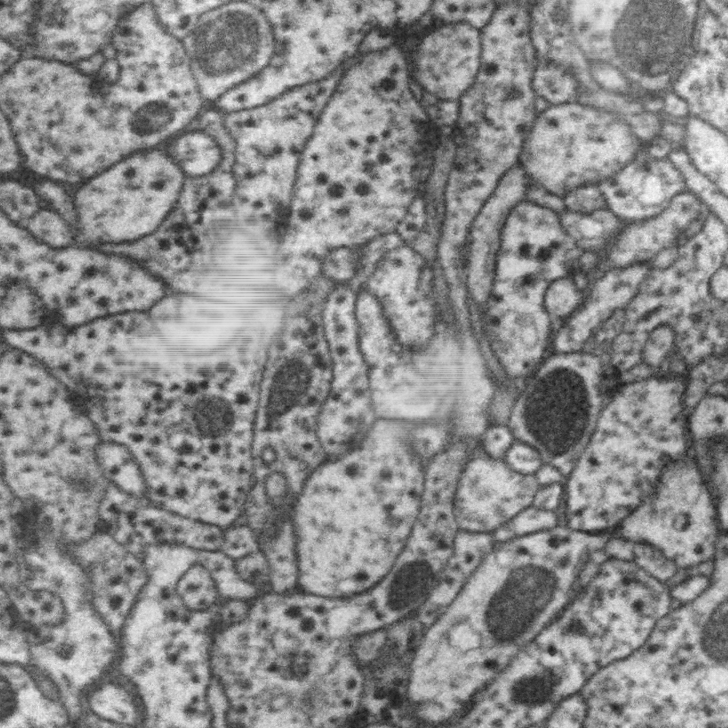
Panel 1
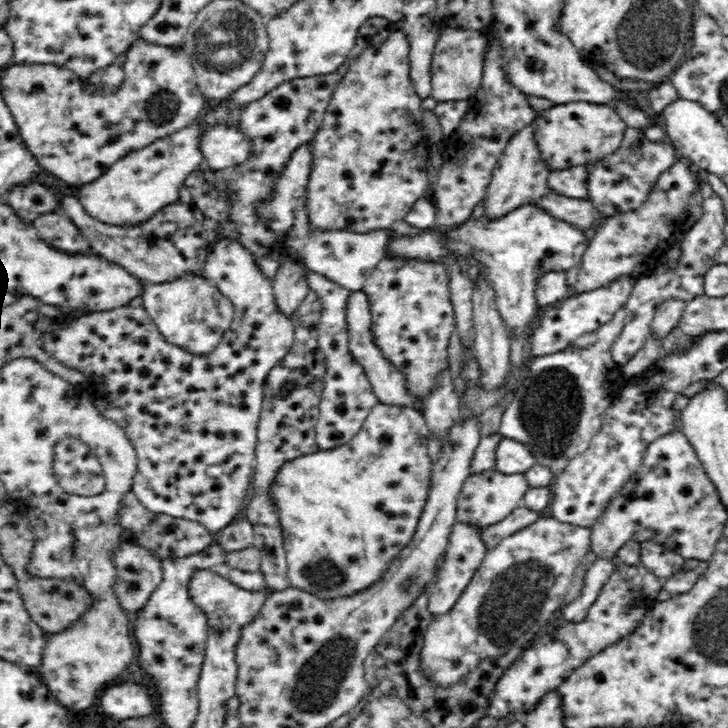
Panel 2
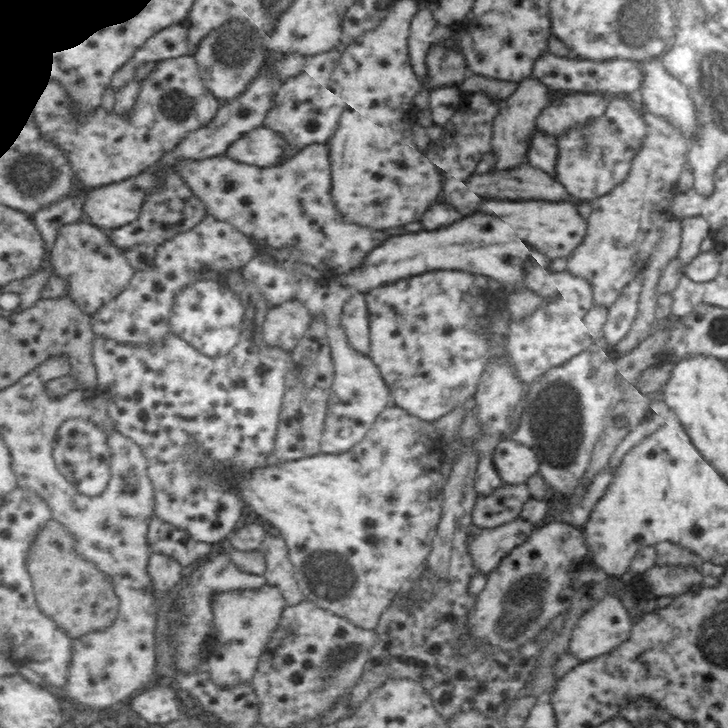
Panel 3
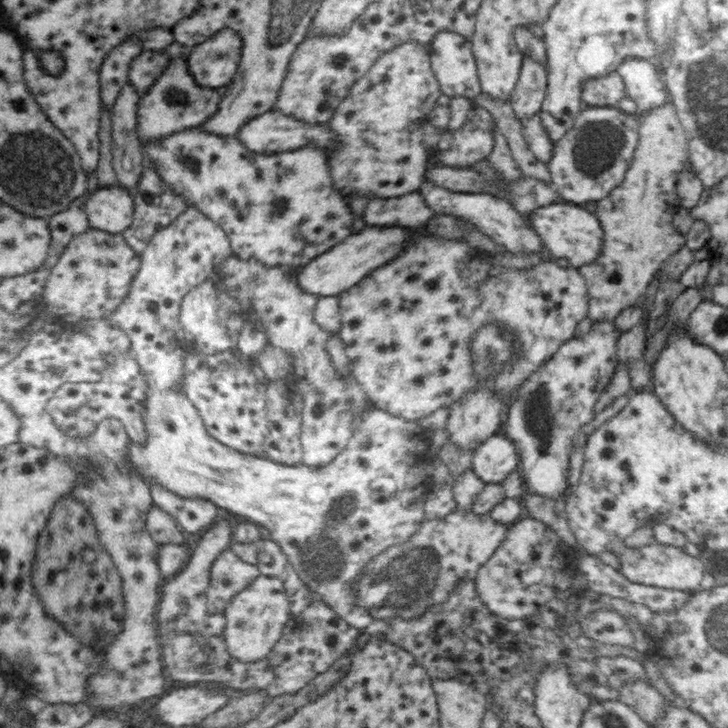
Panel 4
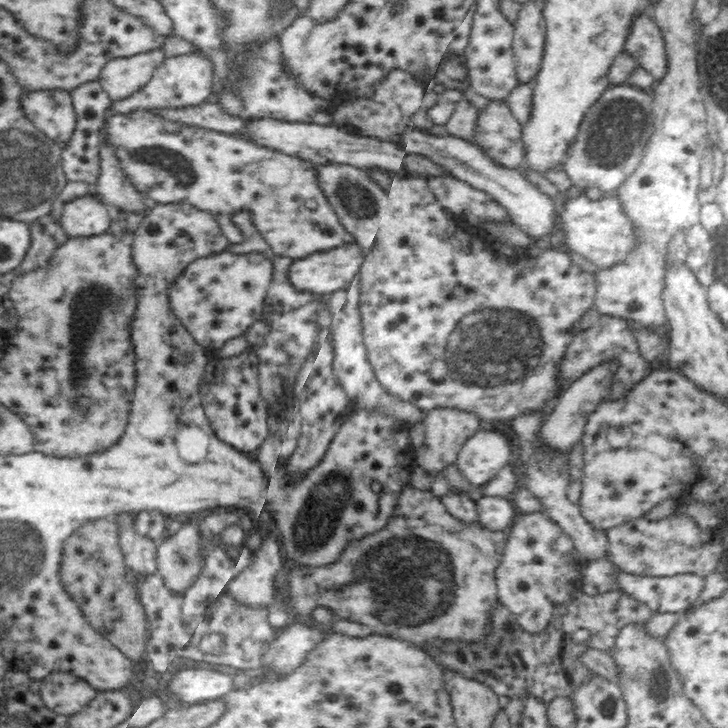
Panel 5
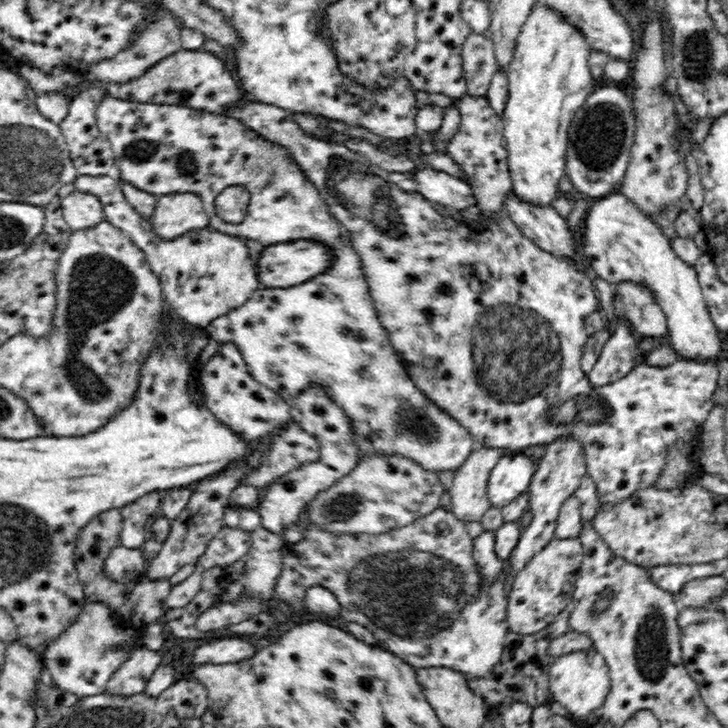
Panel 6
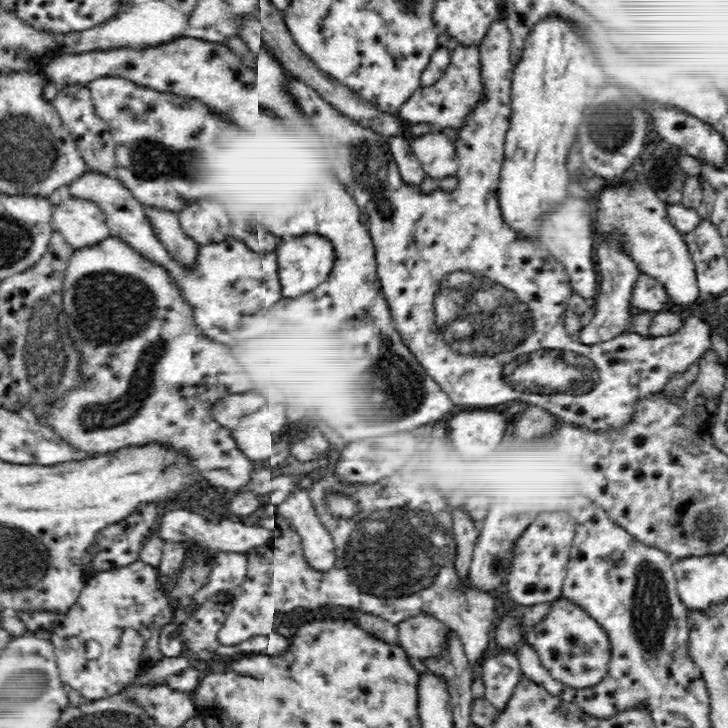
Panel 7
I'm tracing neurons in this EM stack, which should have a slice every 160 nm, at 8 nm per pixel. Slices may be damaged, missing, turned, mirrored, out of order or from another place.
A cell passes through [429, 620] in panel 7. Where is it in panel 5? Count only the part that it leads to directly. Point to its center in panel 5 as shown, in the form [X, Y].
[477, 708]

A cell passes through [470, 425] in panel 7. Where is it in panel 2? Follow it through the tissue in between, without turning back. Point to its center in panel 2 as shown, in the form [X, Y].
[514, 458]

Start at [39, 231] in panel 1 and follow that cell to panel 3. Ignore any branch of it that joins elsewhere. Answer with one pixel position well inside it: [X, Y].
[93, 272]

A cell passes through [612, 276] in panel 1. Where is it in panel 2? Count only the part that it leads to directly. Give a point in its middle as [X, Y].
[563, 325]

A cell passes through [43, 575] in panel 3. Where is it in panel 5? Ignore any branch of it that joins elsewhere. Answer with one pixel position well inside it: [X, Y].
[92, 564]

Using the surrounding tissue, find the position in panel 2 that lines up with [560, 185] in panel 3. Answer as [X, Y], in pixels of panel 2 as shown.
[569, 194]

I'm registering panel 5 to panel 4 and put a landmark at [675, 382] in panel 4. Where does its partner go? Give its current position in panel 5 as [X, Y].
[699, 375]

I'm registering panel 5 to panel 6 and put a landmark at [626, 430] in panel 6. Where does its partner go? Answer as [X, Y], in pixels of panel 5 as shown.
[626, 425]

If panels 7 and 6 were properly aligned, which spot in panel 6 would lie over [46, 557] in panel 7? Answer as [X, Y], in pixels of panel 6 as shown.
[45, 539]

